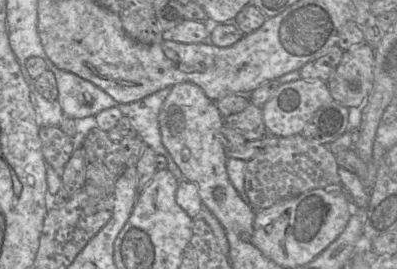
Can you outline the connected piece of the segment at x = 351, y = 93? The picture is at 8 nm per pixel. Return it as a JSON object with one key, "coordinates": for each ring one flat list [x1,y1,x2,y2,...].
{"coordinates":[[365,42,350,50,344,51,336,71,327,81,332,98,348,108,363,106,372,89,374,62,375,49]]}

